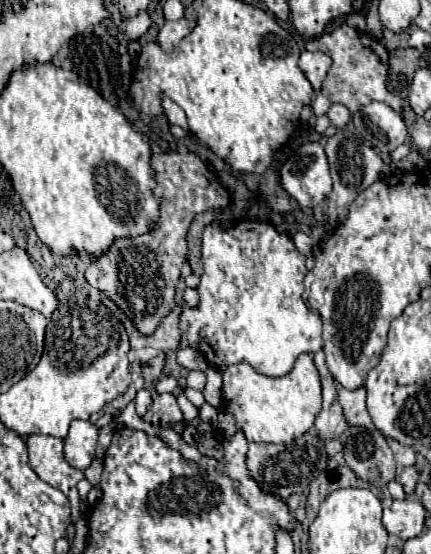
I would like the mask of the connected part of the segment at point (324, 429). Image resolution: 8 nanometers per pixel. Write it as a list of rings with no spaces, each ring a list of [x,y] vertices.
[[[322,349],[314,355],[314,363],[322,377],[322,395],[324,395],[324,405],[320,415],[316,417],[314,427],[322,439],[336,439],[348,429],[348,423],[346,423],[342,405],[338,403],[338,389],[336,389],[334,377],[326,369],[326,355]]]

